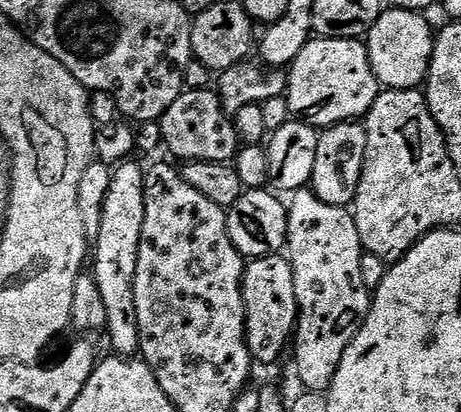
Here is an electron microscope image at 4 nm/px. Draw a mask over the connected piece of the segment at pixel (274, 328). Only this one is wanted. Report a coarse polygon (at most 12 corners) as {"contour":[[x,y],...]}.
{"contour":[[291,259],[243,267],[247,347],[271,366],[299,320]]}

